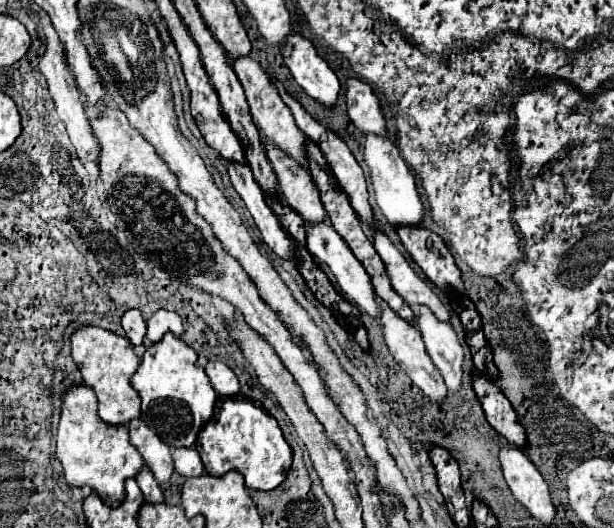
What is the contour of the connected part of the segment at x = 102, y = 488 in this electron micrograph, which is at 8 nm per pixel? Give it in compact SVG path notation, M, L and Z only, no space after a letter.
M74 386L64 394L56 444L56 454L64 466L66 482L70 486L90 486L108 506L120 506L126 496L124 482L136 478L144 466L142 456L128 440L126 426L110 426L100 420L96 394L88 386Z

